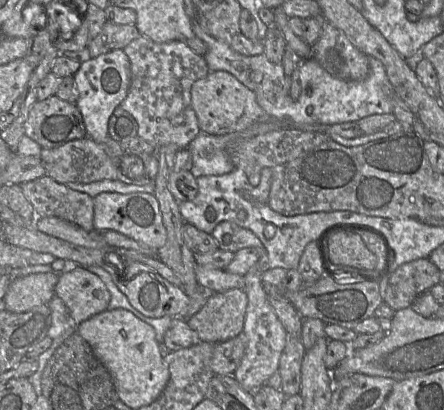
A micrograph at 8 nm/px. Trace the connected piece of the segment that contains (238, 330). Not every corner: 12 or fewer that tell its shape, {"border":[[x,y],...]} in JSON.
{"border":[[244,289],[209,292],[186,323],[200,341],[242,333]]}

